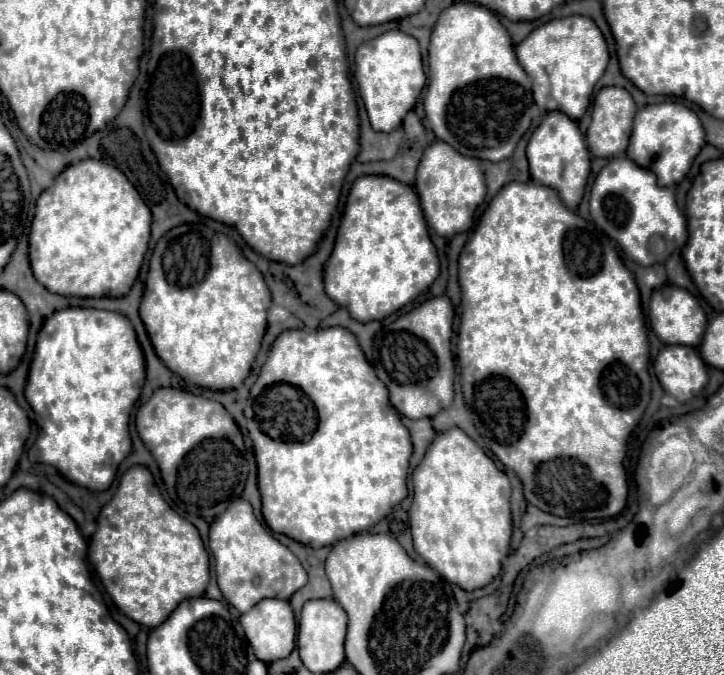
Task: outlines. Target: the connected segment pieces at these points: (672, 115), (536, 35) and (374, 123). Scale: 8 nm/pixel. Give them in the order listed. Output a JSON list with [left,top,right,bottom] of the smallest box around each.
[[627,103,705,187],[517,15,609,119],[353,29,425,133]]

